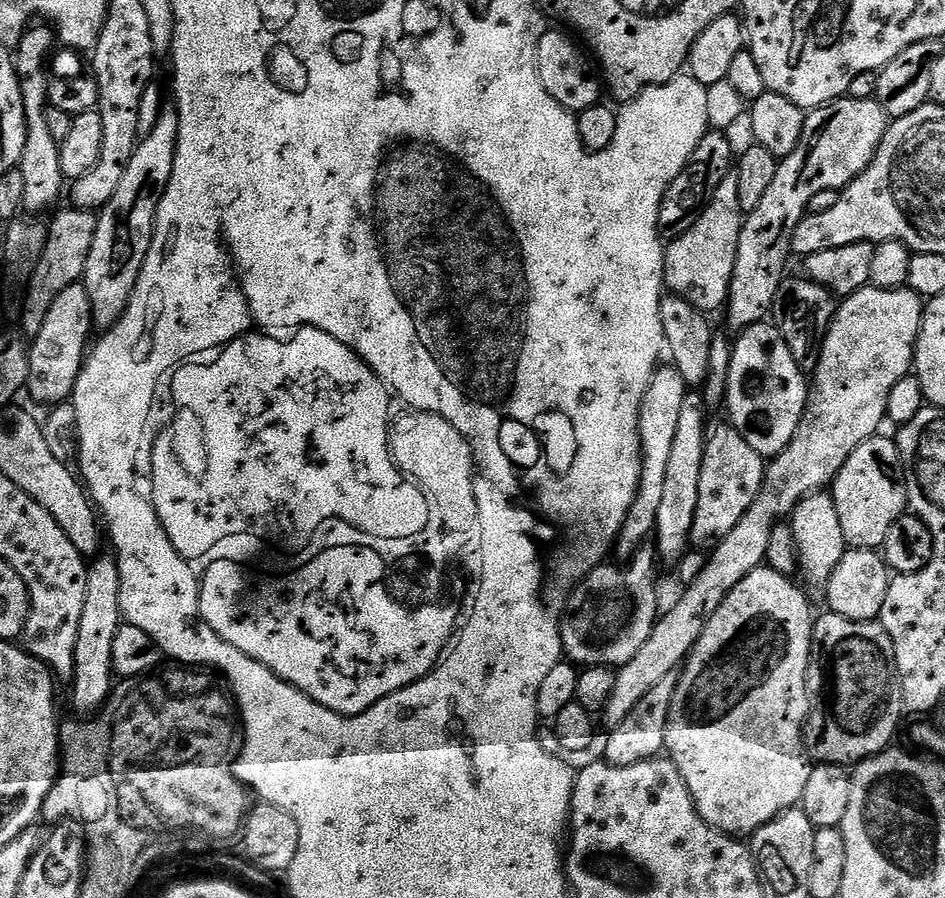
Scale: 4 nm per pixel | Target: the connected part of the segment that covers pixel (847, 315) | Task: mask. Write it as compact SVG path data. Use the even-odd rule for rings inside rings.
M865 286L852 295L843 297L842 303L836 309L836 315L832 317L823 333L820 356L816 359L816 367L810 376L808 408L790 446L786 446L786 450L782 450L782 454L767 465L764 485L760 487L758 498L754 498L750 510L746 510L742 522L738 522L738 526L734 526L734 530L730 530L730 534L726 534L726 538L722 538L711 549L712 556L710 552L698 578L694 578L694 582L682 590L684 592L673 604L670 612L665 615L663 613L657 619L650 638L646 640L642 649L638 650L628 664L617 671L615 688L603 713L608 726L621 724L645 694L650 692L662 678L671 675L676 666L678 668L683 663L704 632L708 619L716 613L718 606L722 606L726 594L730 594L730 590L734 590L734 586L738 586L738 582L742 582L746 574L750 574L765 563L766 546L770 546L770 532L778 518L791 517L796 505L805 496L827 489L842 470L846 458L854 454L859 444L881 431L880 423L885 423L888 414L890 390L894 390L894 386L905 380L913 371L916 339L920 333L920 323L924 320L924 309L921 296L907 286L899 288Z

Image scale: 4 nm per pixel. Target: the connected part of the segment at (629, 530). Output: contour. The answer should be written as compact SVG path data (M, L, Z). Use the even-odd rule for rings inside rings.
M671 366L657 367L650 378L650 386L640 407L640 485L630 506L627 518L620 528L618 549L624 558L631 557L641 547L644 539L656 531L658 508L666 491L666 466L670 463L670 450L674 450L674 434L678 434L678 418L682 415L682 402L690 394L690 386Z

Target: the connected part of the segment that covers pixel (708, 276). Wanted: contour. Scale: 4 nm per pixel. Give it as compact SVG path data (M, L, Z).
M724 178L712 189L710 199L702 211L689 223L683 232L675 237L673 244L669 243L664 249L664 287L671 295L686 298L690 306L699 312L713 314L728 303L730 278L734 274L734 262L738 254L738 238L742 227L742 213L738 202L738 186L735 179Z

